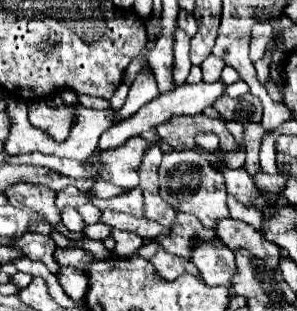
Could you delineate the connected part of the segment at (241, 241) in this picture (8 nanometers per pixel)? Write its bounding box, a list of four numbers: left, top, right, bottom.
[217,218,279,266]

